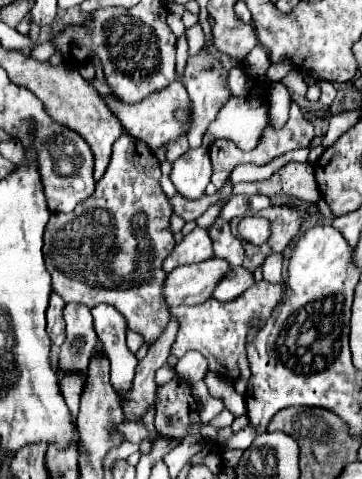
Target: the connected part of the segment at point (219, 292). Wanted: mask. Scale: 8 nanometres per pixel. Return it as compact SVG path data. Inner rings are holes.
M234 267L214 289L214 299L232 301L234 297L240 297L252 285L254 285L254 275L244 267Z

